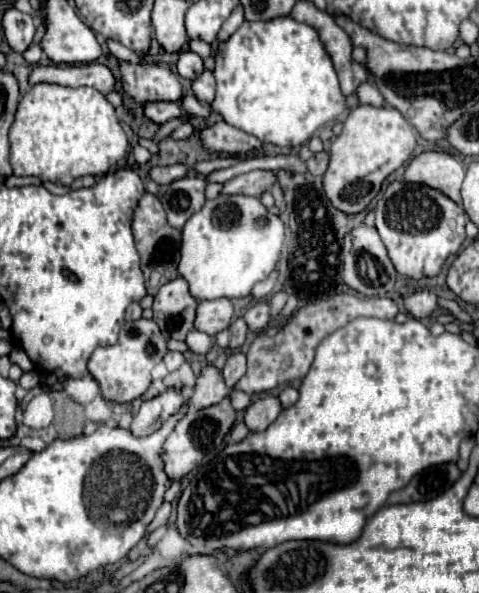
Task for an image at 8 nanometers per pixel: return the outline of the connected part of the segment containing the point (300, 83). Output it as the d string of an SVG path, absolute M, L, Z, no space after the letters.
M289 16L267 22L245 20L229 40L217 44L213 74L217 80L217 96L211 102L211 108L219 112L227 124L259 138L263 144L299 148L319 128L345 112L345 96L339 88L331 58L325 52L315 28L295 22Z

